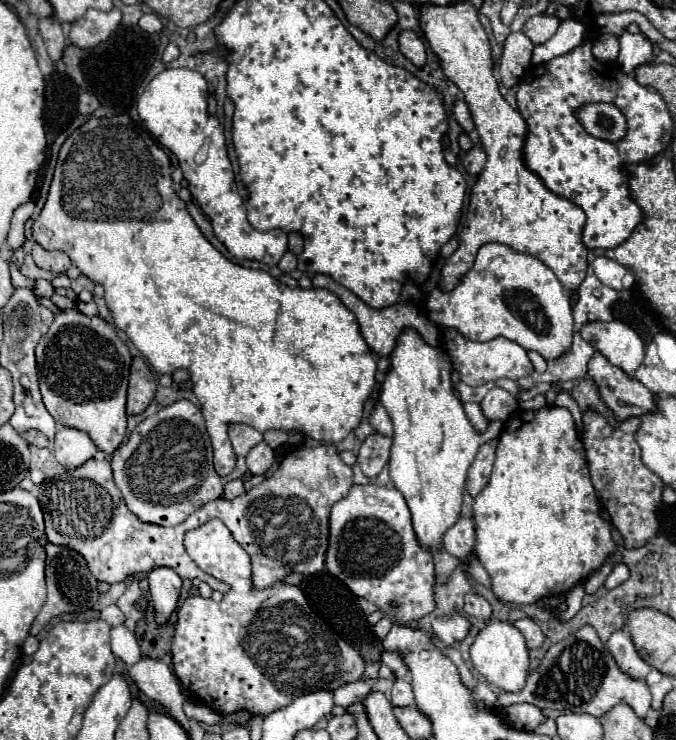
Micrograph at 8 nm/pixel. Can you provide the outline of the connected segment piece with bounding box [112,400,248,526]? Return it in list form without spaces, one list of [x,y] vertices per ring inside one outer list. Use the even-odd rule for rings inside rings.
[[[178,400],[136,426],[130,438],[112,454],[112,470],[130,512],[144,522],[176,526],[208,500],[220,498],[224,484],[242,478],[248,468],[244,456],[238,456],[236,468],[226,478],[218,476],[212,466],[212,446],[200,408],[190,400]]]

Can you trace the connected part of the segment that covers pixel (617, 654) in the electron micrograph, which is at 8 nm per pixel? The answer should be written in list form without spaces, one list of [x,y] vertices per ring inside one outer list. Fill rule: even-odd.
[[[624,630],[614,632],[614,634],[610,636],[610,640],[608,640],[606,646],[608,646],[610,654],[614,656],[618,668],[620,668],[622,672],[626,672],[626,674],[632,676],[632,678],[646,680],[646,676],[648,676],[648,672],[652,670],[652,666],[646,664],[646,662],[638,656],[638,652],[636,652],[636,648],[634,648],[634,644],[632,644],[630,634],[626,634]]]

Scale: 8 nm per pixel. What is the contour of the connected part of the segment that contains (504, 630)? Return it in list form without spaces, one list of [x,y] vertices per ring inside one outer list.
[[[492,620],[484,630],[480,630],[480,634],[476,636],[472,648],[470,648],[470,656],[474,662],[474,668],[494,686],[498,686],[504,692],[520,692],[526,684],[526,676],[530,670],[530,660],[528,660],[528,648],[524,642],[522,632],[508,624],[508,622],[500,622],[500,620]]]

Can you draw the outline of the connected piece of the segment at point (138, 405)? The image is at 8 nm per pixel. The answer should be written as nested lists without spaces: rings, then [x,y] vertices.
[[[134,358],[128,382],[128,414],[142,414],[156,394],[156,380],[144,358]]]

